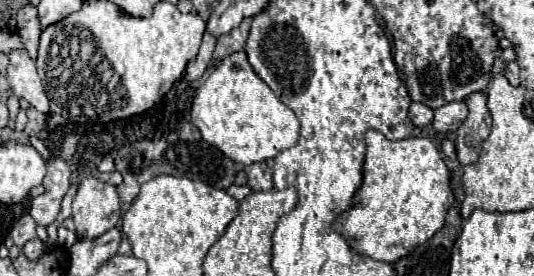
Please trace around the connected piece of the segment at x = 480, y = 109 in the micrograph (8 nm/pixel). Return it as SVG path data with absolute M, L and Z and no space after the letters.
M473 93L465 101L469 103L469 117L457 129L455 145L461 165L475 165L479 161L483 141L489 137L491 115L487 111L487 99L483 93Z

